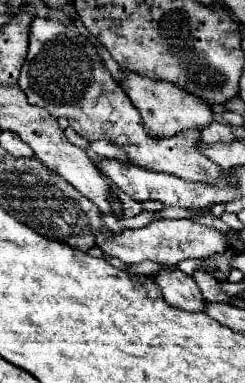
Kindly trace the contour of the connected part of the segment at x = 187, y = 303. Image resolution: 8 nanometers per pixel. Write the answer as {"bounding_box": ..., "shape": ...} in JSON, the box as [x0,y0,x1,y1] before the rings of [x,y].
{"bounding_box":[151,267,203,311],"shape":[[[161,267],[159,273],[151,275],[157,285],[163,291],[163,297],[169,305],[183,309],[183,311],[201,311],[203,309],[203,295],[199,291],[199,287],[195,285],[193,277],[185,275],[179,269],[169,269],[169,267]]]}

